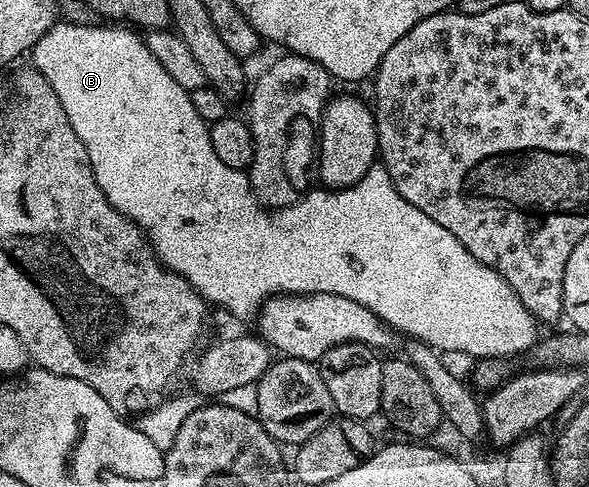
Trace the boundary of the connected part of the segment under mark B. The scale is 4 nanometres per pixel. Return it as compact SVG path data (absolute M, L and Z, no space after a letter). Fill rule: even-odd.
M56 22L54 27L47 31L41 41L37 41L29 52L30 62L49 81L53 93L57 93L57 101L61 101L61 109L65 109L65 117L69 117L69 125L73 125L73 133L81 137L81 145L85 145L87 156L93 169L93 177L97 185L105 193L109 205L117 209L127 219L132 219L147 237L147 242L155 251L155 256L164 267L168 267L173 273L185 277L189 285L197 294L202 295L208 304L216 303L224 307L231 315L239 319L254 320L261 308L268 301L281 295L312 295L313 293L333 293L341 297L349 297L349 301L357 301L357 305L365 305L368 309L383 320L388 327L394 329L400 336L407 335L412 340L419 340L435 348L439 353L447 350L464 352L476 360L498 359L506 360L506 355L519 355L522 351L530 352L540 342L540 324L535 316L521 305L517 293L513 293L511 286L489 265L477 261L461 241L449 229L441 229L433 217L425 217L421 209L409 205L401 193L393 185L389 173L381 165L373 166L361 181L357 181L352 187L338 189L308 190L299 200L288 207L280 207L275 210L268 209L260 204L258 197L251 192L251 180L247 171L229 169L225 161L217 158L217 152L213 150L211 140L211 128L209 124L193 109L191 92L185 90L169 73L165 73L165 65L149 53L146 42L139 39L132 30L121 25L103 25L107 27L95 27L90 23Z

